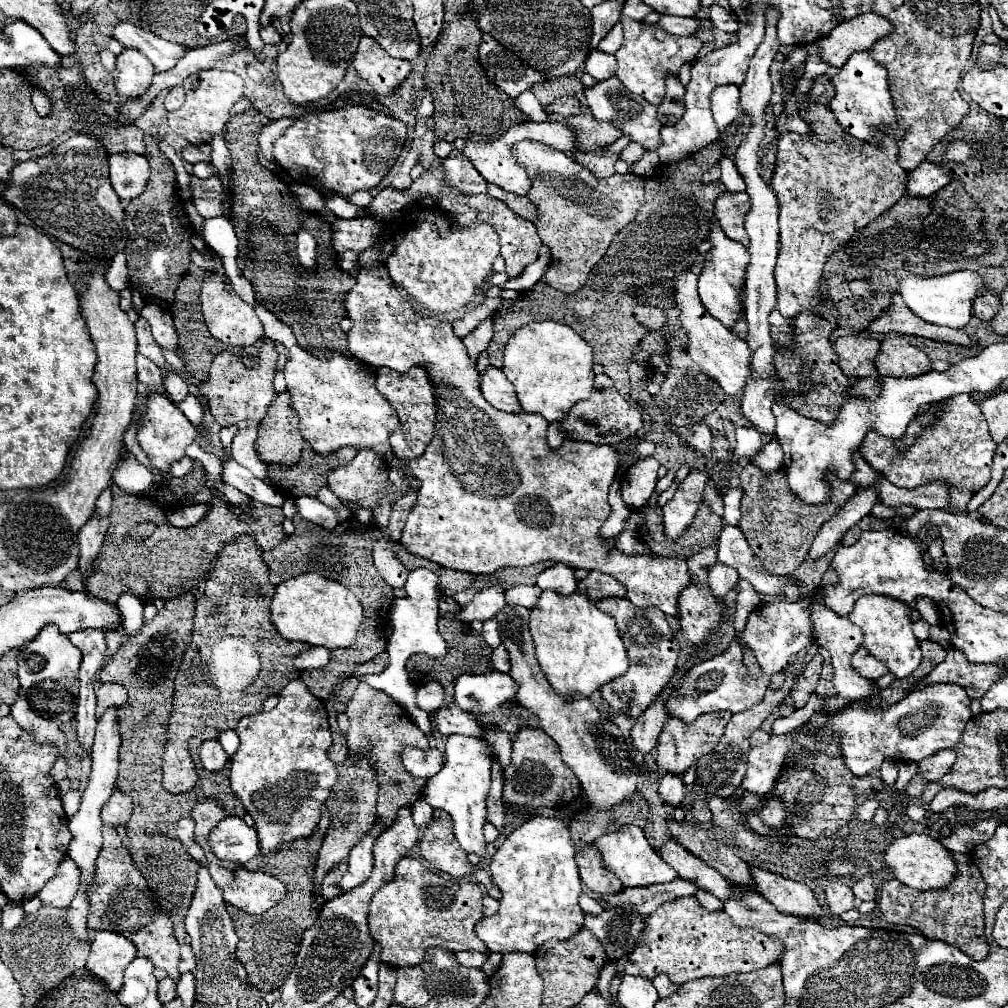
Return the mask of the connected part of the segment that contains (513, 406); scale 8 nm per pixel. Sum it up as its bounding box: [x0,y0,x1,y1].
[481,367,519,413]

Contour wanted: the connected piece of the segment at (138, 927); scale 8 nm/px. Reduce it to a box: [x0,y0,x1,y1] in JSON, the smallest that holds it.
[87,827,179,983]

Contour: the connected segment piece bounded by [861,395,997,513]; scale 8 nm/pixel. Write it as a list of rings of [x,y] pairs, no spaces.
[[[955,395],[941,401],[935,421],[917,435],[909,449],[903,447],[903,439],[883,437],[875,429],[867,431],[861,445],[865,461],[893,485],[915,489],[935,481],[945,483],[949,487],[949,505],[957,513],[965,511],[971,497],[989,483],[993,455],[997,449],[981,407],[969,395]]]

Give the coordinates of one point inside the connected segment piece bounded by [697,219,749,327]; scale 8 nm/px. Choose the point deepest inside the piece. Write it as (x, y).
(721, 279)

